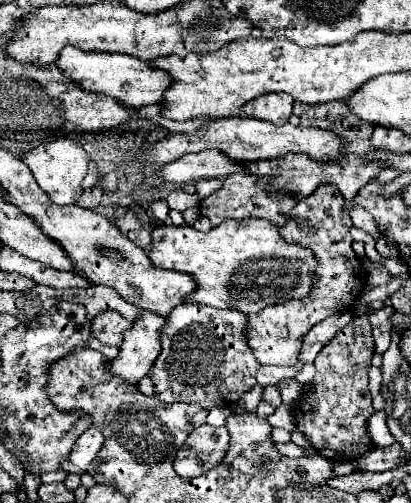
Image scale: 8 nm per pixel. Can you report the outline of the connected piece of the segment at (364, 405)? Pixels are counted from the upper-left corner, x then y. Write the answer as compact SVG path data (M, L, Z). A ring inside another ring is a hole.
M367 316L353 318L317 354L315 380L311 380L309 392L299 396L291 406L297 430L305 434L311 446L331 462L353 462L361 454L373 450L367 432L367 420L375 412L367 388L373 352L375 346Z

